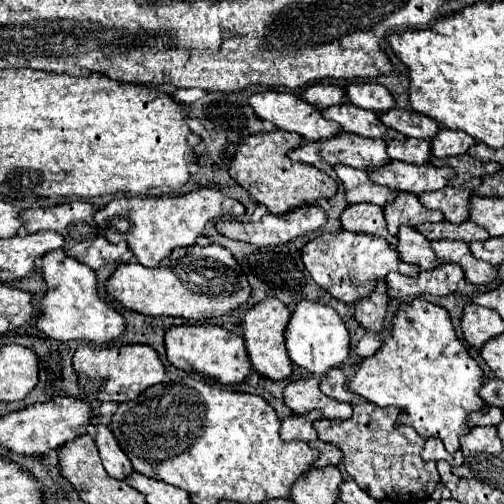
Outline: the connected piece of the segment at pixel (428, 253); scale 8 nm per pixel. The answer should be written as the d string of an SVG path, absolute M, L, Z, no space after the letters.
M409 226L399 228L395 250L403 262L415 264L421 270L431 270L431 268L437 268L439 264L435 252L429 246L429 240Z

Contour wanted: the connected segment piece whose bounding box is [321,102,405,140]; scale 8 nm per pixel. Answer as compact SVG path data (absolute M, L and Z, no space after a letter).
M343 102L339 106L331 106L321 110L325 118L335 120L341 130L345 132L355 132L359 136L369 136L369 138L381 138L381 140L391 140L391 138L405 138L403 134L389 130L375 112L353 106L351 102Z

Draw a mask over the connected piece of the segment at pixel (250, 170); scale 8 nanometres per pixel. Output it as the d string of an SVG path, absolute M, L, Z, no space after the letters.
M273 130L273 132L259 132L247 136L235 150L227 172L235 178L235 182L245 188L259 204L263 204L273 214L285 214L291 208L313 204L319 198L331 198L337 192L337 182L329 178L325 172L317 170L315 166L293 162L287 158L287 152L297 148L303 138L295 132Z

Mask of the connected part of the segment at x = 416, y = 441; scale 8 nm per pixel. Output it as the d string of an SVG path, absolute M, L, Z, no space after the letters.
M371 402L353 406L353 416L347 420L321 418L315 422L315 430L323 442L337 446L343 452L343 464L357 486L377 500L391 498L395 502L427 500L439 484L435 462L423 462L419 456L425 444L415 428L397 426L397 408L379 408Z

